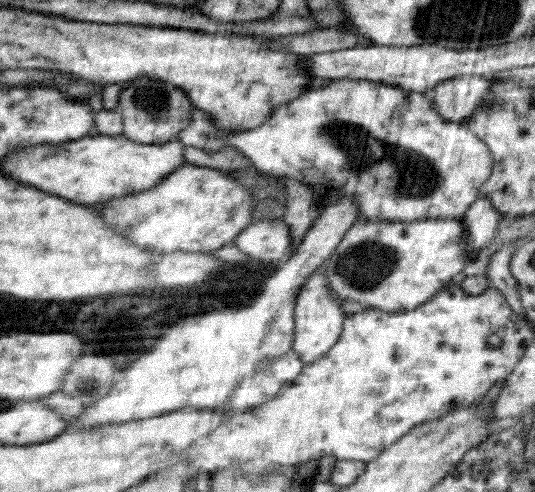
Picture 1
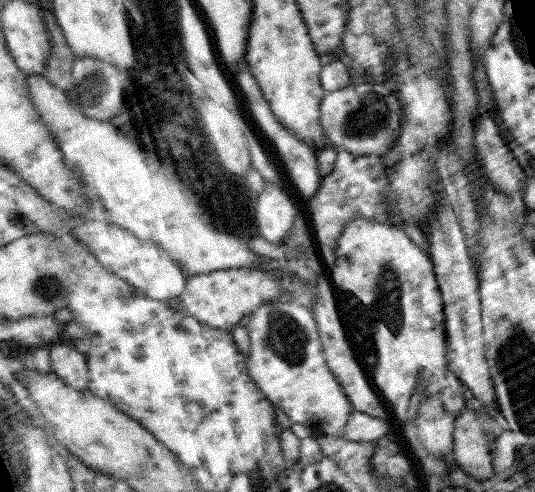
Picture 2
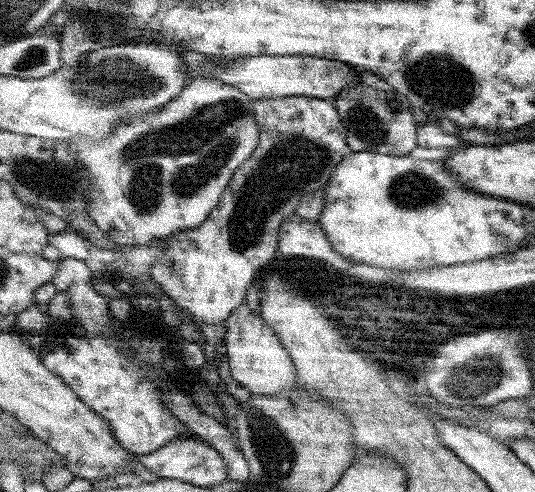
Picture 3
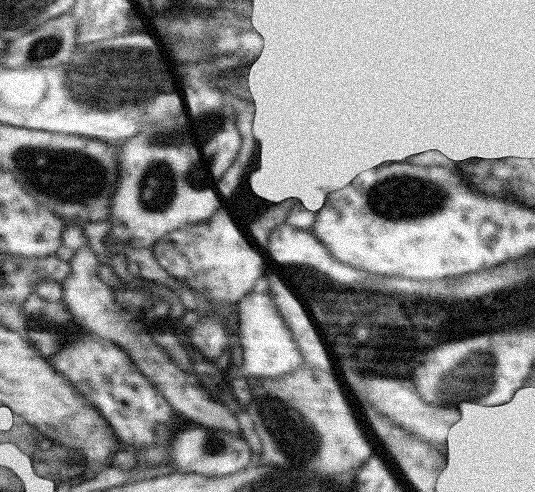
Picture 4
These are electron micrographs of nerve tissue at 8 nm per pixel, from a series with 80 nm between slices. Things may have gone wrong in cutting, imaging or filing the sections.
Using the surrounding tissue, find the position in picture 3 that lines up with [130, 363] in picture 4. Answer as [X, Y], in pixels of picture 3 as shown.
[121, 368]

